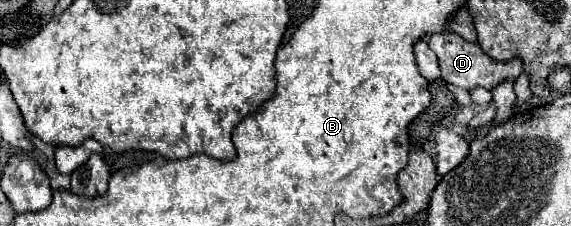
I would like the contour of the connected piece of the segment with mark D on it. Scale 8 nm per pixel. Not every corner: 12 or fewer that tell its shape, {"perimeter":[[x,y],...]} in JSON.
{"perimeter":[[452,31],[430,35],[446,83],[492,91],[522,61],[492,61]]}

